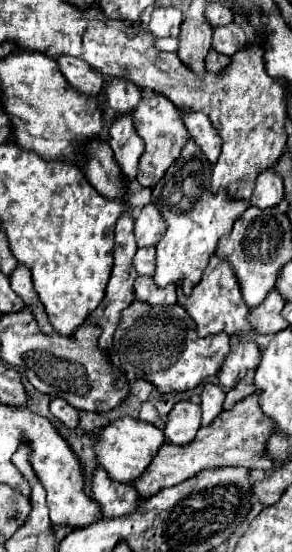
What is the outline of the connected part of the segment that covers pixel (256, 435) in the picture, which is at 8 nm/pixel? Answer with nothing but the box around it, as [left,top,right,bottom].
[135,393,273,497]

